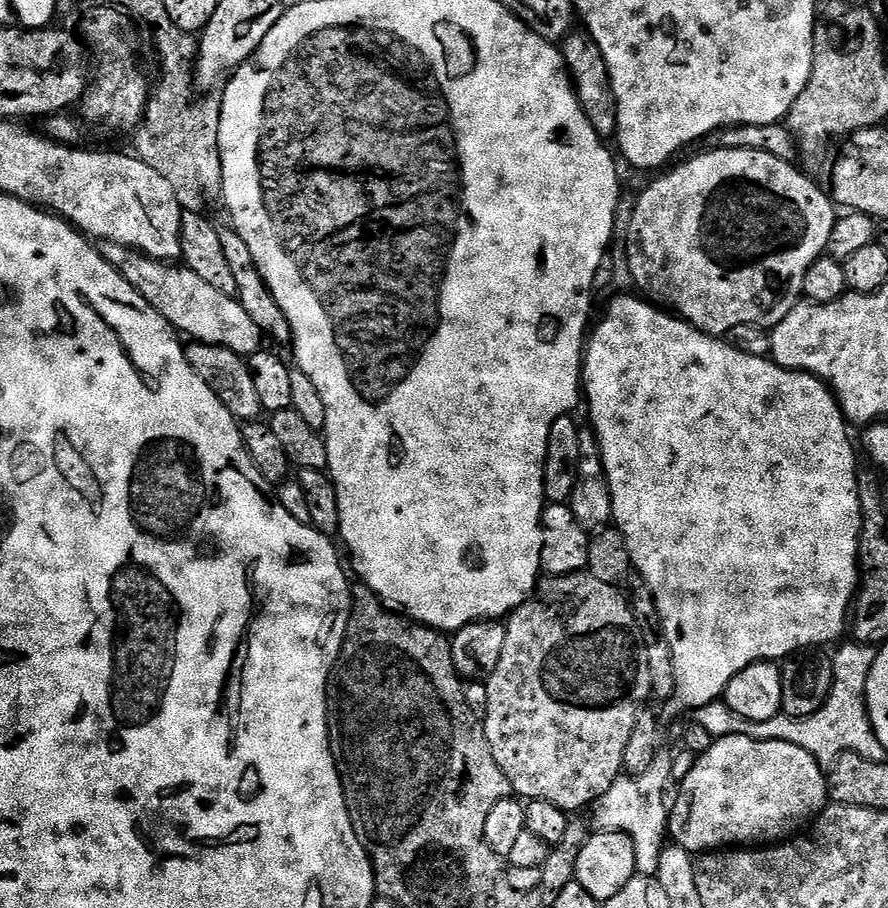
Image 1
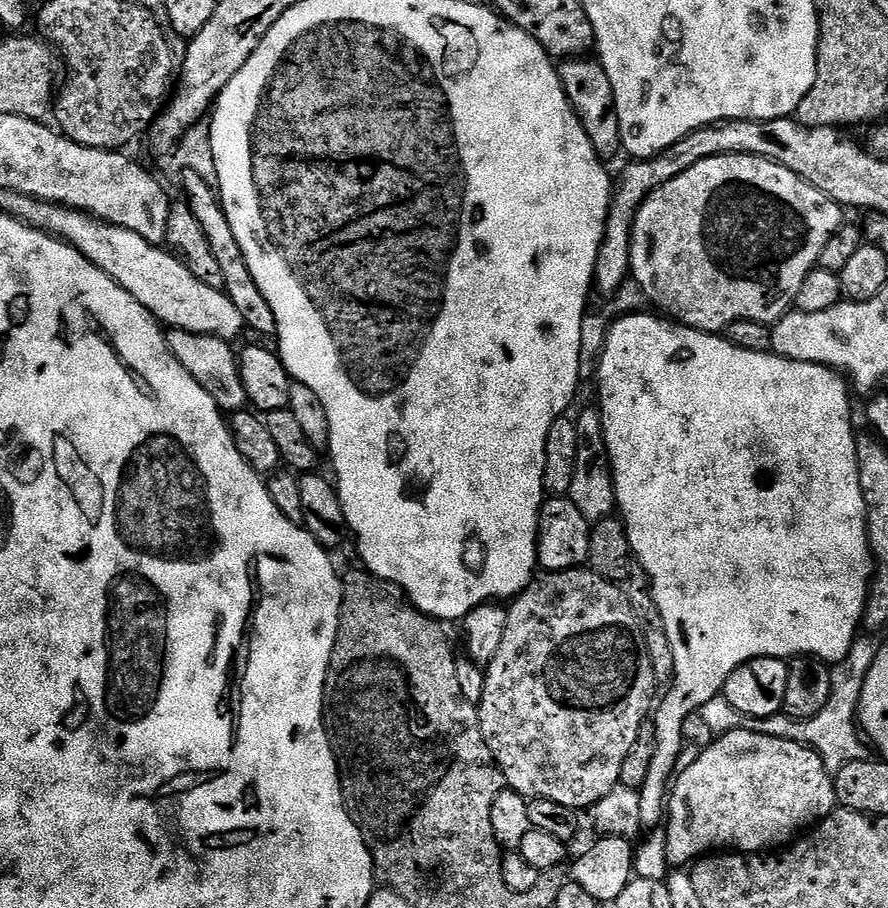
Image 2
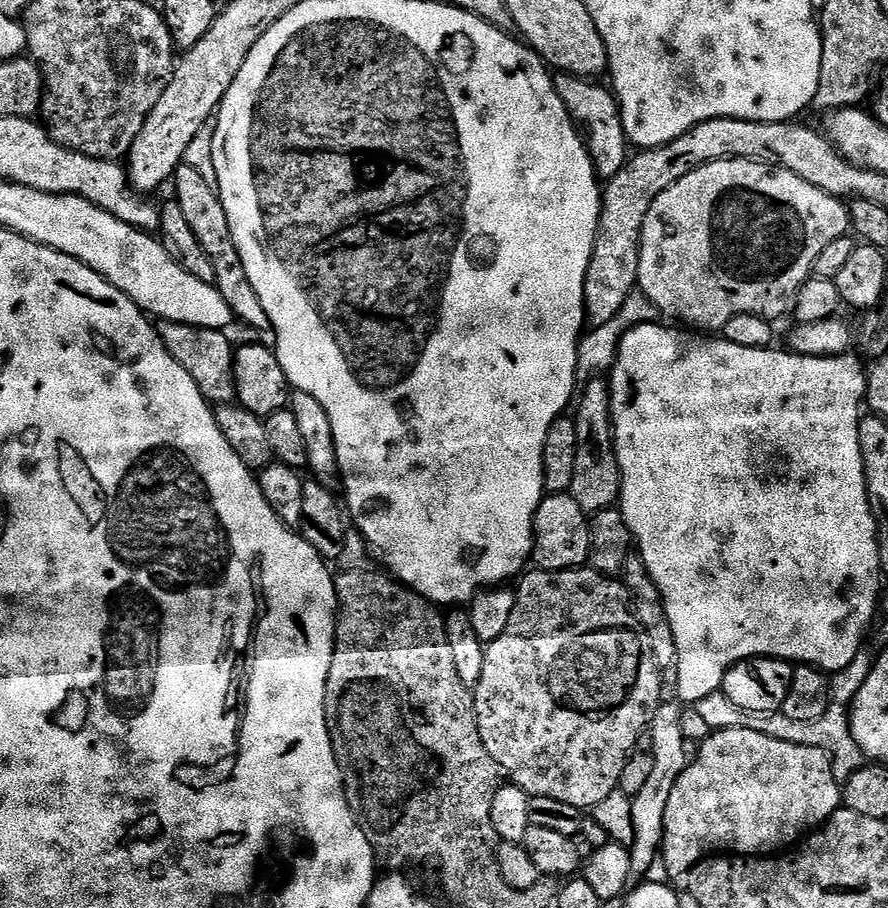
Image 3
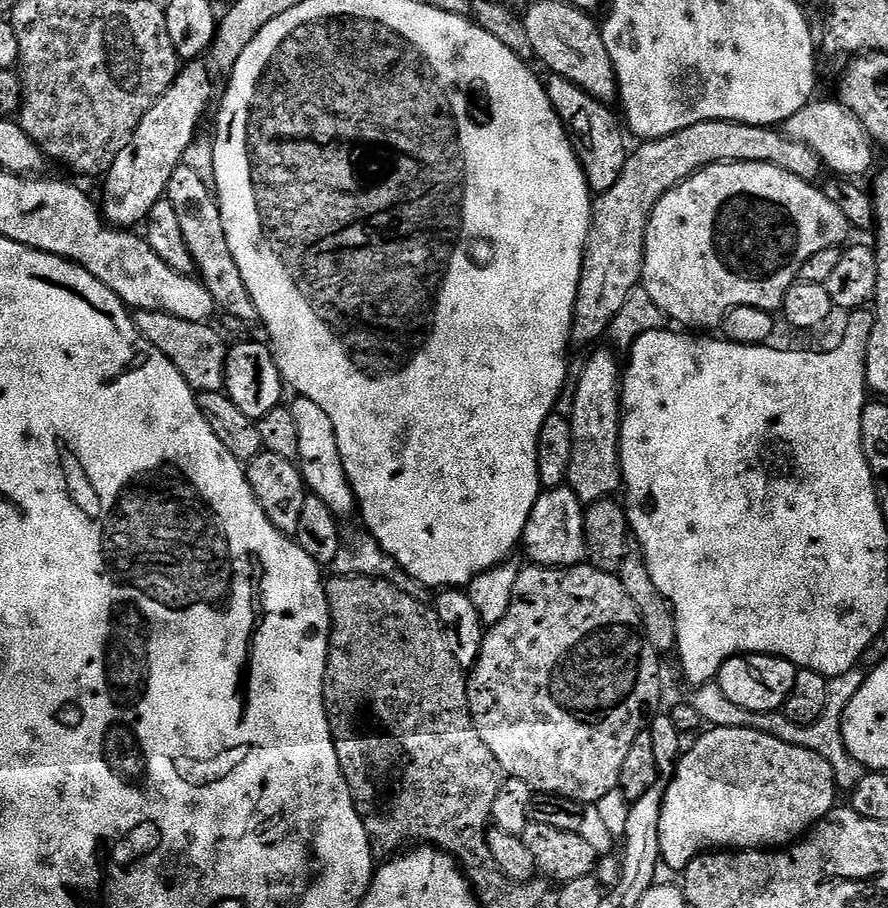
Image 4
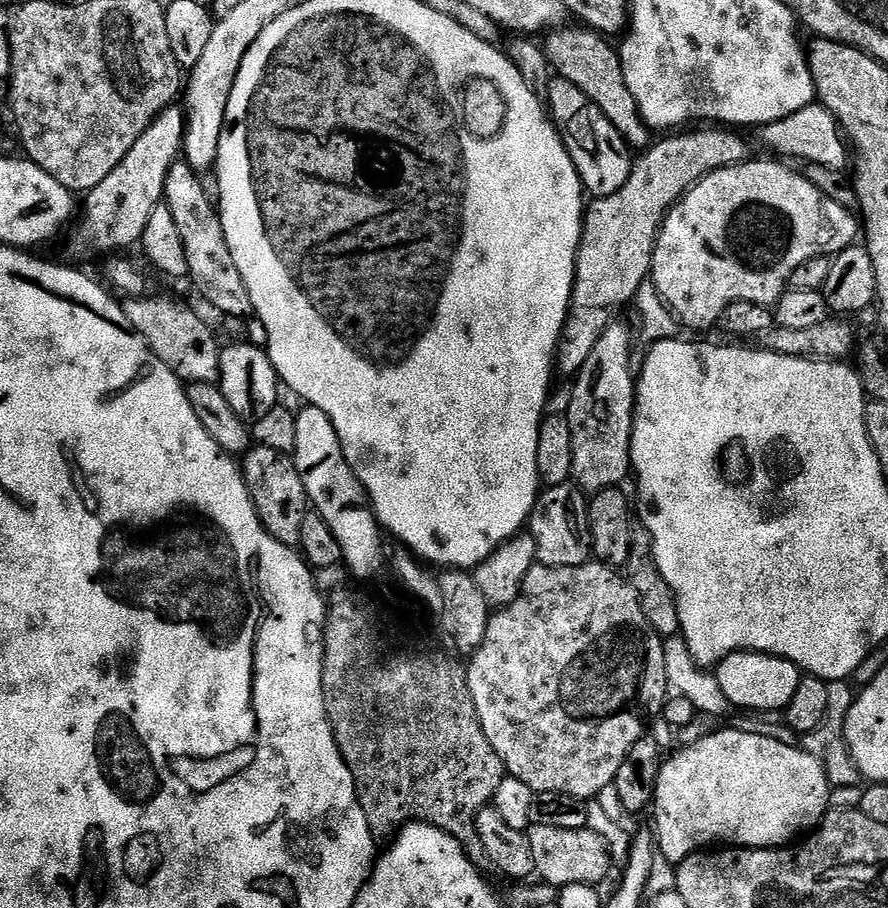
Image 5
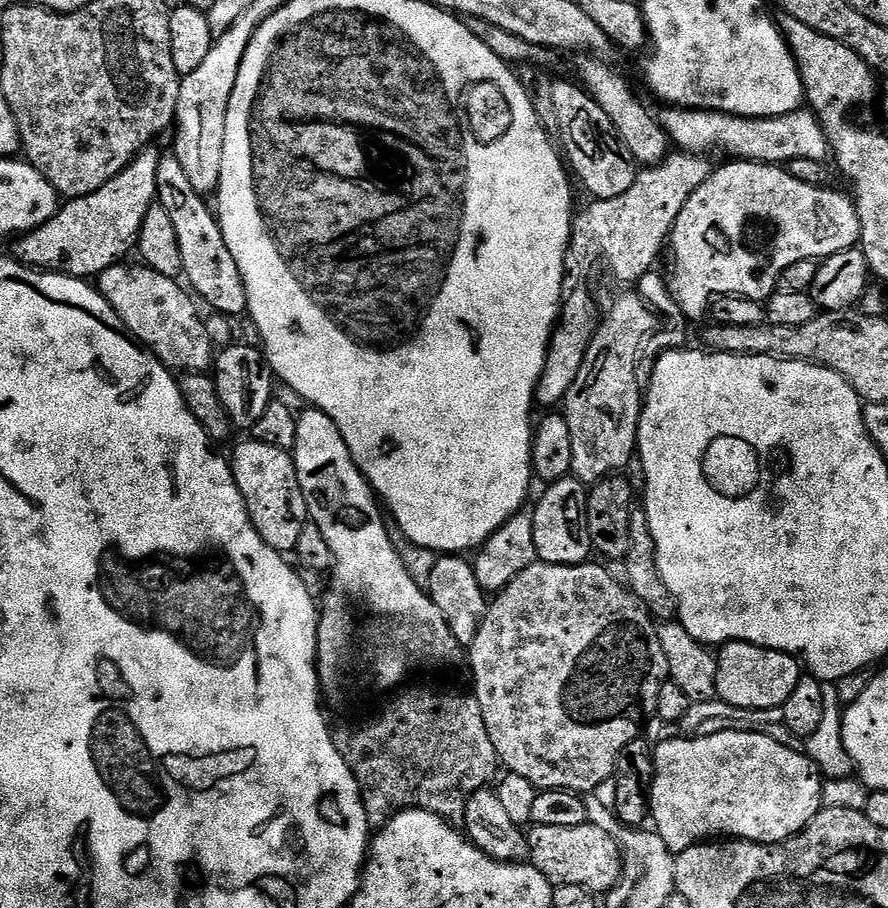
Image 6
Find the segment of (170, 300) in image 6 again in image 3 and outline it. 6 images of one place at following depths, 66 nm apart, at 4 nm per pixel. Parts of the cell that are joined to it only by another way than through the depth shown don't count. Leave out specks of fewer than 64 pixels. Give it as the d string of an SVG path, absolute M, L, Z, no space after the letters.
M163 321L158 328L166 350L194 378L198 390L213 405L231 404L236 400L236 383L232 369L234 344L218 328L195 328L189 324Z

